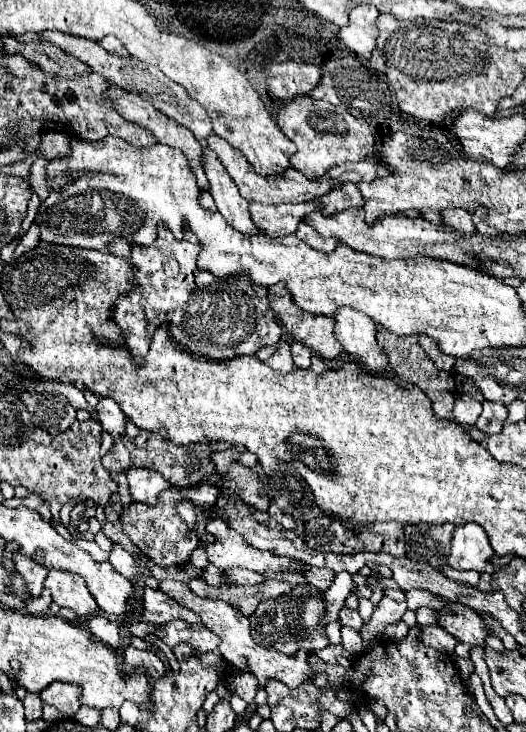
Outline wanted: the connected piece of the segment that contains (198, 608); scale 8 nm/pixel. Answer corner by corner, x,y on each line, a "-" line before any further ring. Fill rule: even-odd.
163,581
163,583
159,585
159,589
161,589
165,595
171,595
171,599
175,599
177,603
183,603
183,607
191,607
191,611
195,611
195,613
201,617
203,625
207,625
207,627
221,639
221,645
223,645
223,649
219,649
221,655
223,655
233,667
237,667
237,669
249,667
249,669
255,673
255,677
257,677
257,681
259,681
259,687
263,687
265,681
271,679
271,677
283,681
287,687
297,687
297,685
301,685
305,679
311,677
313,671
311,671
311,667
309,667
309,663
307,663
307,653
305,653
305,651
299,651
297,655
289,657
289,655
283,655
283,653
277,653
277,651
259,647
259,645
251,639
251,635
249,635
249,621
247,621
247,617
245,617
241,611
237,611
235,607
231,607
229,603
225,603
225,601
221,601
221,599
199,597
199,595
195,595
195,593
189,589
189,585
185,585
185,583
181,583
181,581

